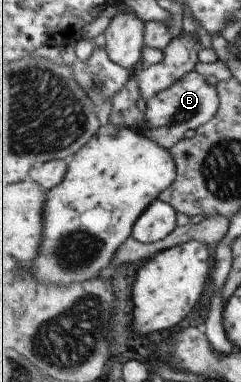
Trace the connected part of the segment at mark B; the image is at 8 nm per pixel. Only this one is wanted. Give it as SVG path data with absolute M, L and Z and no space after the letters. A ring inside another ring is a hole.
M190 72L164 91L154 94L146 103L144 119L147 126L142 129L144 134L154 137L155 142L171 150L178 142L184 140L186 131L197 130L201 125L208 123L216 115L220 100L216 85L208 85L205 78L196 72Z

